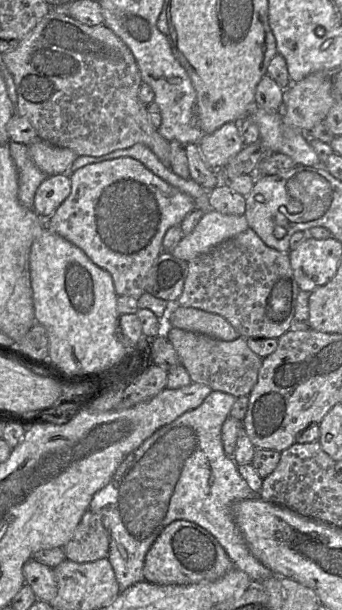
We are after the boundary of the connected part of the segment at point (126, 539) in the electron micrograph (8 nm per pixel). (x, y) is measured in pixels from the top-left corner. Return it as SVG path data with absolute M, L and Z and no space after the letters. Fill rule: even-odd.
M212 390L200 406L187 411L172 423L159 428L118 466L110 482L96 492L89 511L100 516L110 536L107 559L110 561L120 592L143 581L145 556L162 530L175 520L187 520L212 534L226 551L234 566L245 572L253 583L259 583L274 573L256 559L233 517L233 506L242 500L258 497L242 478L238 465L226 455L221 438L224 421L237 398L229 393Z

